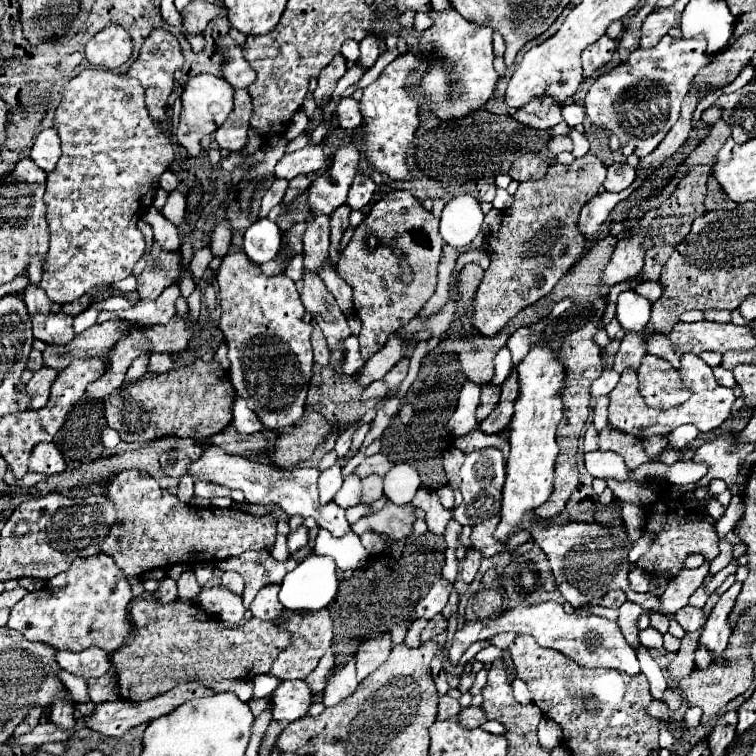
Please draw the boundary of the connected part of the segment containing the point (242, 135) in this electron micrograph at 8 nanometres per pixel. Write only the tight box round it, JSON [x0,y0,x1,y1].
[215,117,249,151]

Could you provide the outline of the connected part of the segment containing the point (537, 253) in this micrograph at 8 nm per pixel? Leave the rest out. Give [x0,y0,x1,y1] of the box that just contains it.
[473,153,607,335]

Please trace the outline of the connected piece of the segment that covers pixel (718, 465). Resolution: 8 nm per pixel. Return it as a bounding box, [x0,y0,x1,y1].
[693,435,755,489]

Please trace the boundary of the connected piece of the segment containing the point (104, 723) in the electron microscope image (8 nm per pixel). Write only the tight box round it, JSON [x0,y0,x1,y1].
[83,683,213,737]

